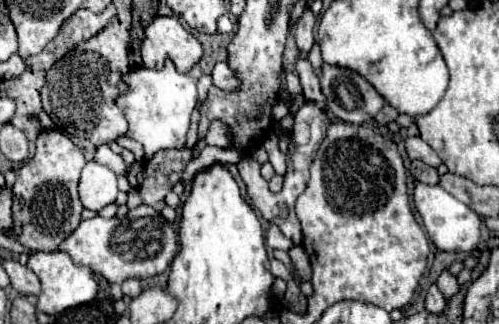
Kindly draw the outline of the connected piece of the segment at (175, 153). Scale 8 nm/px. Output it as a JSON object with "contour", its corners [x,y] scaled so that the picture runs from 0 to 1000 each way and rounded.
{"contour":[[[317,463],[305,494],[289,500],[289,556],[277,574],[285,623],[309,648],[333,636],[329,605],[365,556],[373,506],[385,494],[385,463]]]}

